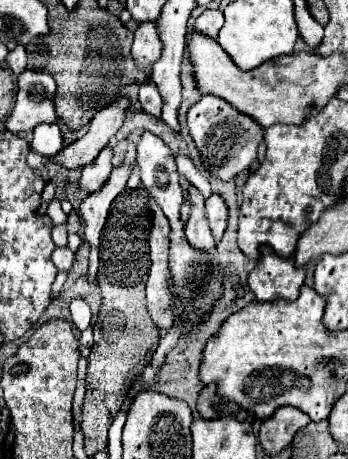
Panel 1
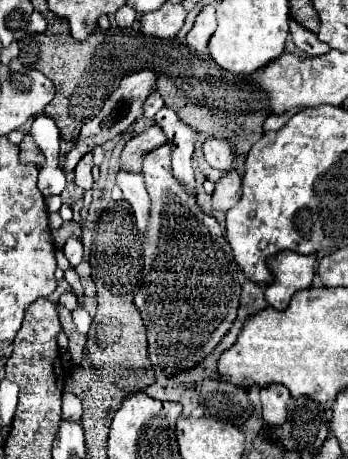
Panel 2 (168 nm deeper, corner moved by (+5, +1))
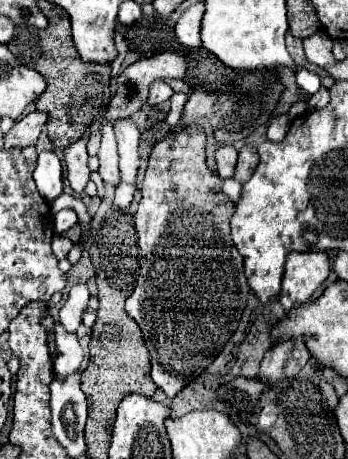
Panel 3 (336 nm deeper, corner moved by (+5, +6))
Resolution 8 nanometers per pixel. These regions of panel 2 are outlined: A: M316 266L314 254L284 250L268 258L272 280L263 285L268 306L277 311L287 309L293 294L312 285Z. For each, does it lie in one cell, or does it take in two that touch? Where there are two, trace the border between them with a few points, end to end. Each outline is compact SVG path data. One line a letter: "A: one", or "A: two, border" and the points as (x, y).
A: one

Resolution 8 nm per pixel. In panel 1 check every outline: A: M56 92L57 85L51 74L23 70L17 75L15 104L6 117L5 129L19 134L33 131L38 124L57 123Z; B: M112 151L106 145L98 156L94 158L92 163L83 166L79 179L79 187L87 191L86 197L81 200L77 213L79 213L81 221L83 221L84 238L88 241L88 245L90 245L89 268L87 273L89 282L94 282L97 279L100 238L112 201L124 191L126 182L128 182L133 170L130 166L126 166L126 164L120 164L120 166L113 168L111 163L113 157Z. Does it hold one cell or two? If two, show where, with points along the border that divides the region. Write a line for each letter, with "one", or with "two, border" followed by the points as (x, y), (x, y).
A: one
B: two, border (113, 168), (99, 188), (87, 193)

